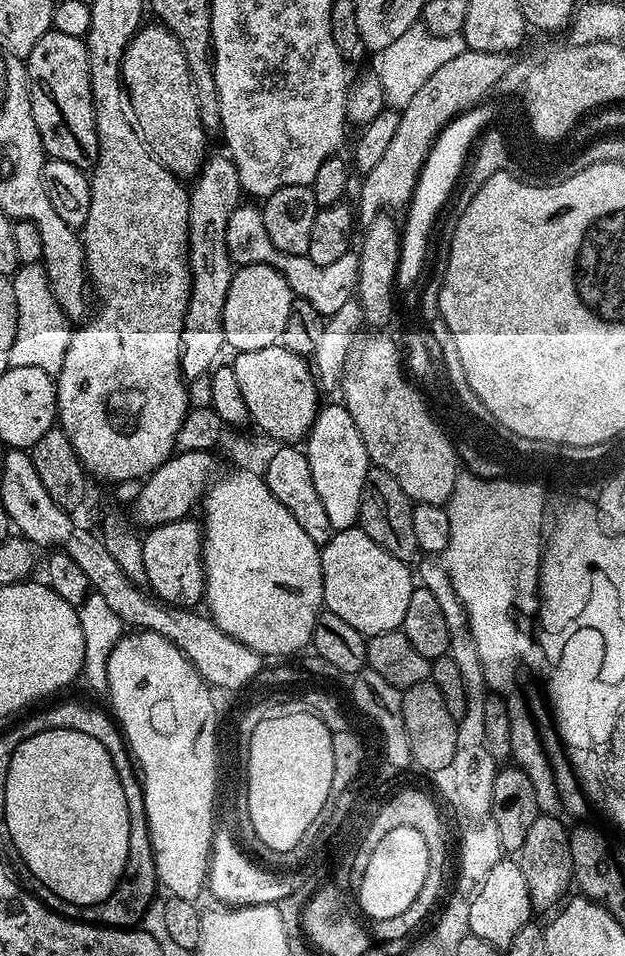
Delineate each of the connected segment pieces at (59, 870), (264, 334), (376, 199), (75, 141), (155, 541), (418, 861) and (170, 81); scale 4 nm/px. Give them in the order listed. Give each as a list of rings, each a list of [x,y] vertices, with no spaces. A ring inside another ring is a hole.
[[[46,730],[26,738],[14,750],[10,758],[10,774],[6,774],[6,802],[2,806],[4,824],[8,827],[8,836],[20,855],[20,860],[32,871],[32,876],[40,884],[45,884],[54,895],[68,904],[85,904],[91,906],[102,902],[116,889],[116,884],[124,877],[126,858],[130,850],[130,810],[126,806],[126,793],[122,790],[122,782],[118,782],[118,770],[114,770],[114,762],[110,754],[106,754],[106,746],[98,742],[98,738],[90,738],[90,734],[78,734],[78,730]]]
[[[245,264],[232,274],[230,290],[226,294],[224,311],[224,343],[236,352],[262,350],[279,341],[282,330],[286,330],[286,318],[294,295],[286,278],[277,268],[269,264]]]
[[[466,50],[458,54],[458,58],[450,58],[450,62],[438,66],[438,70],[434,70],[434,74],[430,74],[430,78],[426,78],[422,86],[414,90],[414,94],[399,109],[398,130],[394,130],[394,138],[390,146],[386,146],[386,154],[378,158],[374,170],[363,173],[358,199],[361,221],[367,222],[385,210],[392,210],[388,208],[403,209],[408,204],[424,159],[430,154],[440,131],[456,116],[479,105],[485,99],[484,95],[499,85],[512,63],[513,57],[503,52]]]
[[[50,30],[34,42],[34,50],[30,50],[26,58],[26,67],[34,126],[38,126],[45,153],[53,160],[91,170],[96,165],[100,143],[96,129],[96,104],[90,90],[87,43],[81,37]]]
[[[192,518],[160,524],[143,537],[142,558],[146,562],[148,588],[157,600],[174,608],[189,610],[204,599],[204,557],[202,555],[202,528]]]
[[[398,826],[390,830],[390,834],[382,837],[382,842],[374,846],[374,854],[370,854],[370,863],[366,865],[366,874],[358,882],[358,908],[369,921],[395,918],[402,914],[418,898],[418,890],[422,890],[422,882],[427,876],[430,866],[428,838],[425,833],[414,826]]]
[[[152,22],[149,28],[141,27],[124,51],[122,79],[124,89],[128,92],[130,115],[148,149],[177,178],[195,177],[204,167],[206,159],[206,151],[204,152],[206,129],[202,126],[202,118],[198,118],[198,98],[194,98],[194,86],[190,82],[190,66],[186,62],[186,54],[182,54],[182,46],[176,35],[159,22]]]

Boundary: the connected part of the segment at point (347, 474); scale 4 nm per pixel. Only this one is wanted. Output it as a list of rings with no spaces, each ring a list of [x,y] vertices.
[[[325,403],[316,413],[316,420],[306,437],[306,451],[310,474],[314,474],[314,487],[322,498],[326,515],[330,517],[330,526],[333,530],[353,527],[360,518],[362,486],[366,482],[370,461],[362,434],[358,434],[358,426],[354,426],[354,420],[343,403]]]

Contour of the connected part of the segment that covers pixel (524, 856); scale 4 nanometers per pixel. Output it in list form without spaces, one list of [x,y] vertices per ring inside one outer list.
[[[541,814],[534,826],[530,826],[526,842],[522,842],[518,863],[526,877],[526,887],[530,890],[532,906],[537,913],[551,913],[569,895],[568,887],[573,887],[571,841],[569,825],[564,825],[556,814]]]

